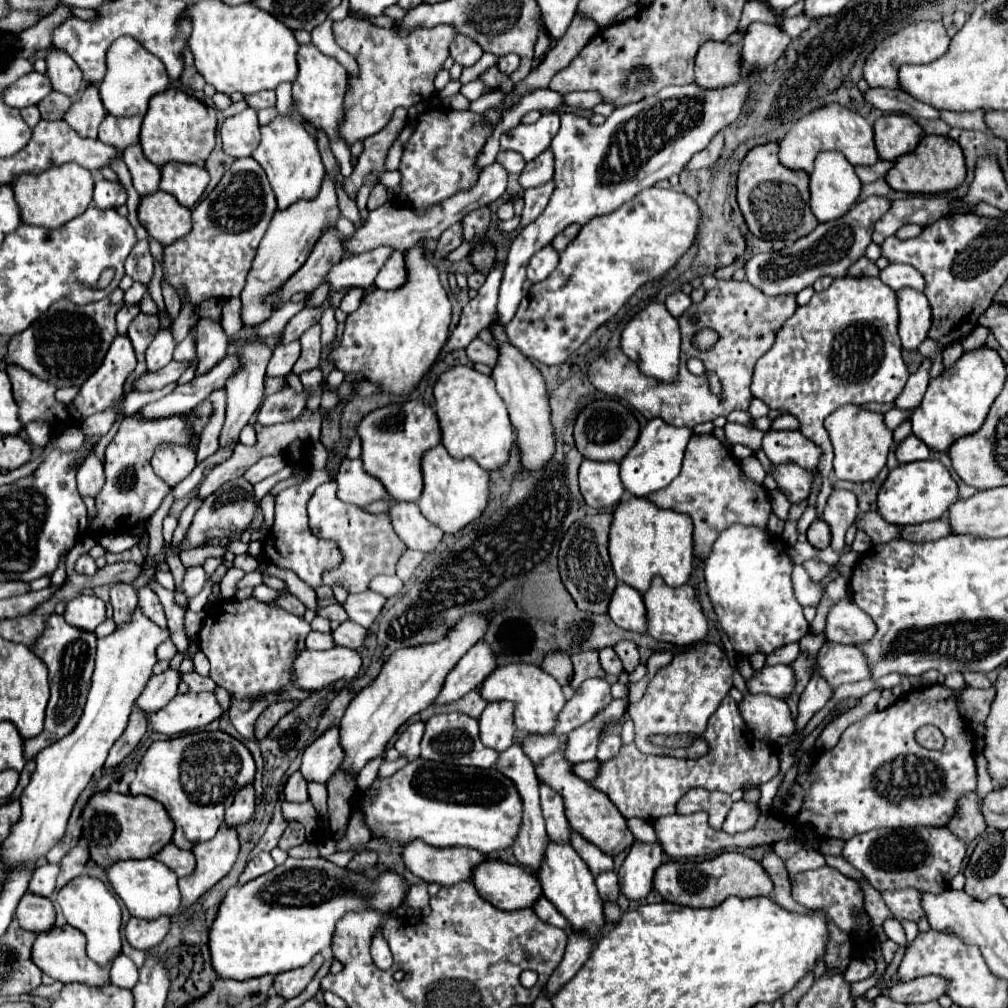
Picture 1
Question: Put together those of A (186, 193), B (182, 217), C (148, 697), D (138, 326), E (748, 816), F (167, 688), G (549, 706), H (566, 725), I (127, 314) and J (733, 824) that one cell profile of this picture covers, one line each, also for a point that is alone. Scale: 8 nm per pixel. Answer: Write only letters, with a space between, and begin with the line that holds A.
A
B
C F
D
E J
G
H
I

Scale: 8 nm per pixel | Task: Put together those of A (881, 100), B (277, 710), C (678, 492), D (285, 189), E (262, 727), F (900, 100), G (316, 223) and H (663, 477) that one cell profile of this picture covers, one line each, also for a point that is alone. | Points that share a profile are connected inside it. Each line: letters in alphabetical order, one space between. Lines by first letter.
A F
B E
C
D
G
H

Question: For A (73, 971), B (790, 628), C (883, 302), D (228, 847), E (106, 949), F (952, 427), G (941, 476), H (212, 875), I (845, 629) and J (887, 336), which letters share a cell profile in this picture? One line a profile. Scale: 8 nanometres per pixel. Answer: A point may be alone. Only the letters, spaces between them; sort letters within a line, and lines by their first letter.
A
B
C J
D H
E
F
G
I

